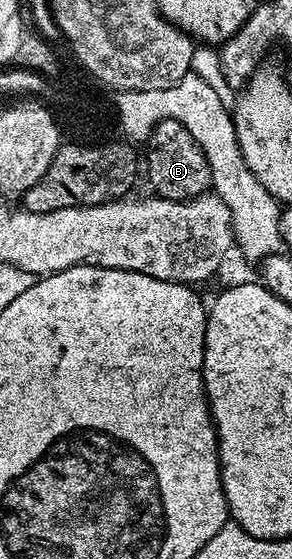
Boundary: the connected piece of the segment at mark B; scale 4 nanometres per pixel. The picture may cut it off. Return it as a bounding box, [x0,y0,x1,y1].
[143,120,212,199]

